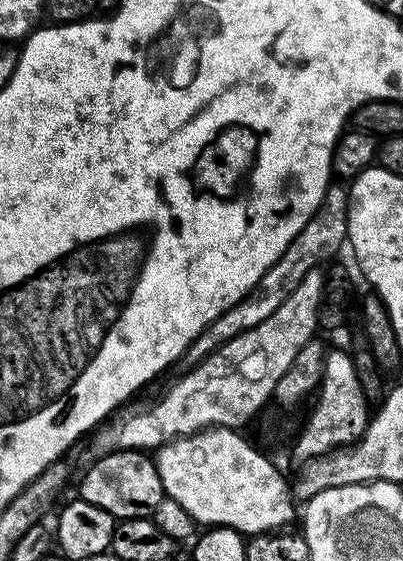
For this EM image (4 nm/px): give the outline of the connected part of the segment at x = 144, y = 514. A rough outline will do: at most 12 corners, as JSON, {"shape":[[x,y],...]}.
{"shape":[[117,448],[79,500],[117,519],[151,518],[166,497],[147,452]]}

